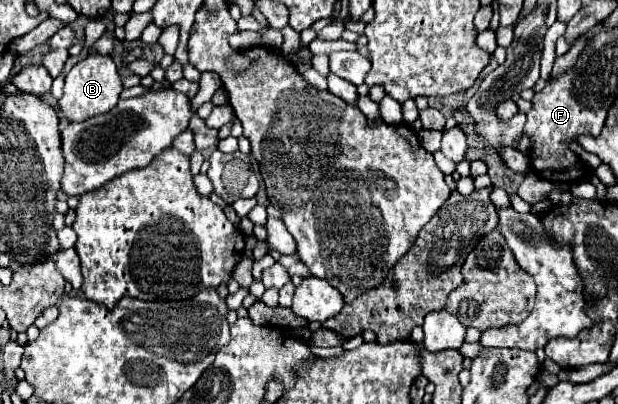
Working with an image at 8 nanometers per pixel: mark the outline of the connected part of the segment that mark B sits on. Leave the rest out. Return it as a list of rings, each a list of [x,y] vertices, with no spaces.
[[[89,53],[85,59],[75,63],[73,69],[65,75],[65,93],[59,101],[59,107],[69,121],[85,121],[93,115],[101,115],[111,107],[115,107],[121,89],[123,85],[117,67],[113,63],[113,57],[101,53]]]

